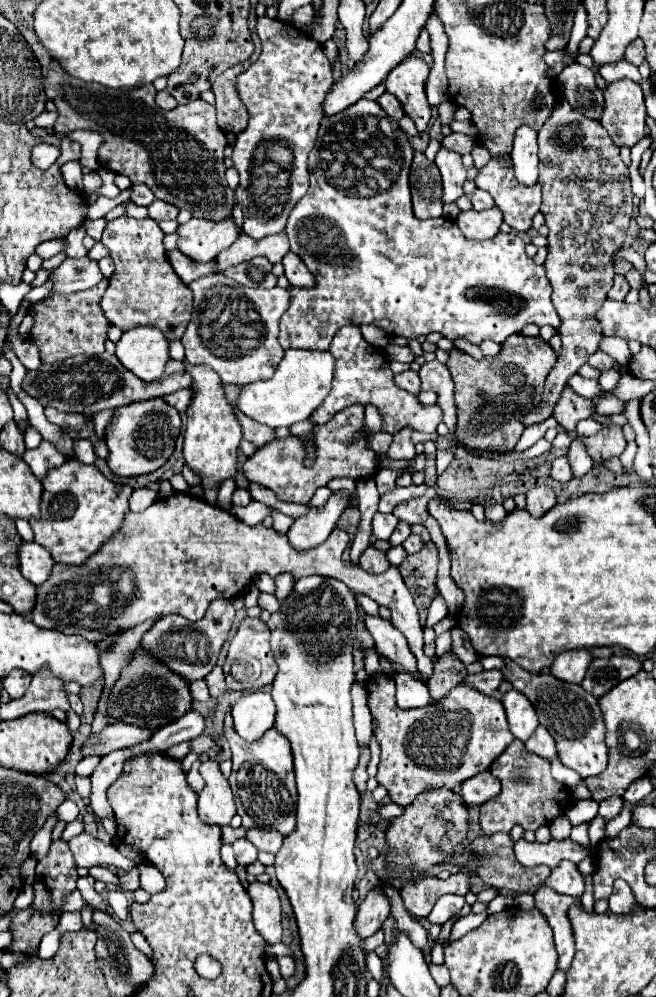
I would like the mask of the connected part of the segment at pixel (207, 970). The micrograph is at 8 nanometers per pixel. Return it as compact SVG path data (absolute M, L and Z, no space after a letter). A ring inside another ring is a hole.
M201 956L201 958L197 958L197 962L195 962L195 970L197 970L199 976L213 980L213 978L219 976L221 966L219 966L219 962L213 960L211 956Z

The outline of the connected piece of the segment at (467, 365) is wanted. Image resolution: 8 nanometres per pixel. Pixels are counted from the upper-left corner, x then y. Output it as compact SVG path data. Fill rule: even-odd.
M511 334L503 344L497 356L483 356L481 360L473 358L471 354L453 348L449 352L449 360L447 360L447 368L453 376L455 382L455 402L457 402L457 428L455 428L455 438L467 448L467 450L489 450L489 452L497 452L497 454L505 454L511 452L517 444L517 440L521 438L523 432L523 424L517 420L517 416L513 412L523 410L523 408L531 408L537 406L539 400L543 396L543 386L545 386L545 378L549 374L549 368L555 364L557 354L555 350L537 338L527 338L523 334ZM487 426L493 426L491 432L487 432Z

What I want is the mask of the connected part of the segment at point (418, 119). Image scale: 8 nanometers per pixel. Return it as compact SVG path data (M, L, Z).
M407 56L385 78L387 92L397 96L397 100L403 104L405 114L413 118L419 132L427 128L431 118L431 106L425 96L427 76L429 76L427 62L417 56Z

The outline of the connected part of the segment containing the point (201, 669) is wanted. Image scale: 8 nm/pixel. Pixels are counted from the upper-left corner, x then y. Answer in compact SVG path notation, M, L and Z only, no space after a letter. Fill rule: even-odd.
M225 598L213 600L199 622L189 622L187 618L175 616L175 614L163 616L161 620L157 620L153 624L151 630L147 630L141 636L139 648L145 650L147 654L151 654L155 660L163 662L171 672L179 674L187 682L205 678L217 664L217 656L227 638L231 624L233 624L233 616L235 616L235 608Z

